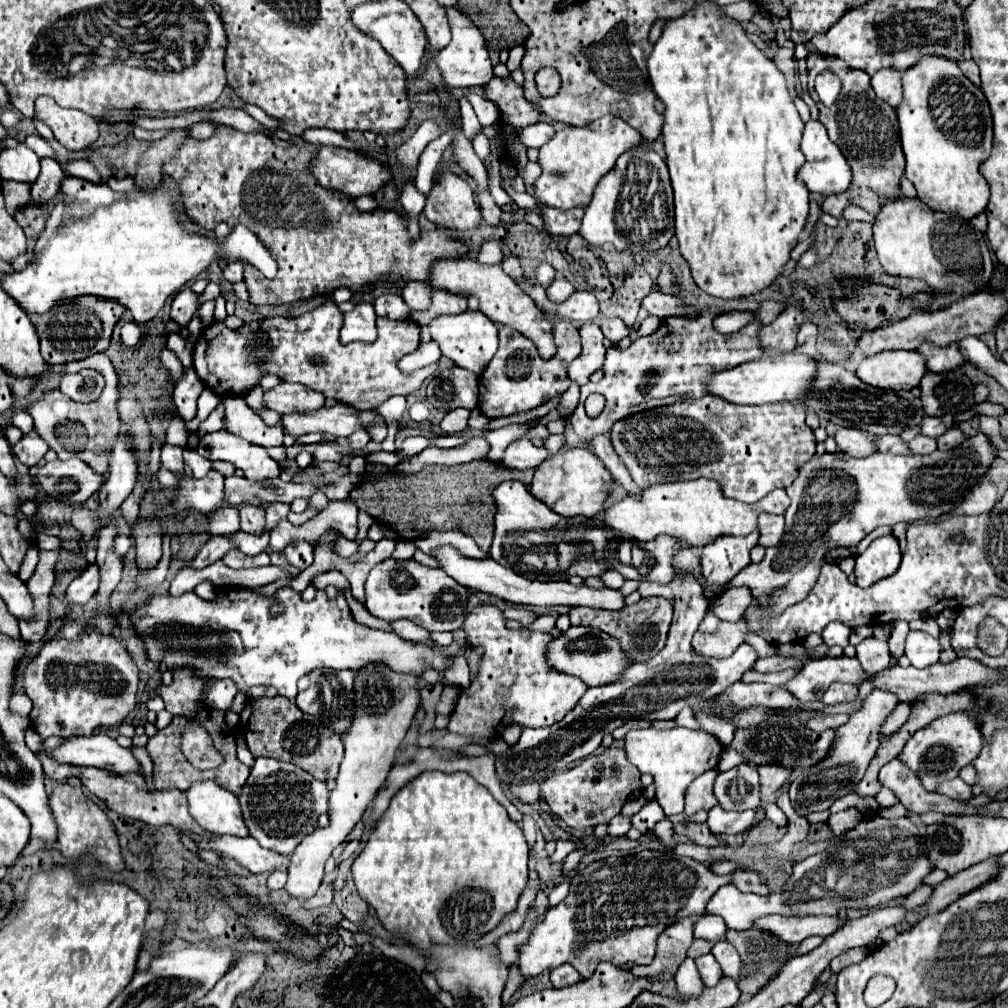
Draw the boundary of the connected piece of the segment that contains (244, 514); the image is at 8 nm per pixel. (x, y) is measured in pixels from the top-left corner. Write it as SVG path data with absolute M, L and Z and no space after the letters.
M248 504L238 508L238 512L240 512L240 528L244 532L250 532L250 534L264 532L264 508Z

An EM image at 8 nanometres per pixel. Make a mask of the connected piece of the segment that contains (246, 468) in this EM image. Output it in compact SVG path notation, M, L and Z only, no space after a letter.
M226 428L204 434L198 446L198 454L208 460L232 462L250 480L276 478L280 474L280 466L266 454L262 446L250 444Z

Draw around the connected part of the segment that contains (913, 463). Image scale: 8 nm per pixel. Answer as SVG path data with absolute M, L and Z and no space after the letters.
M978 432L976 436L966 436L964 442L956 448L950 448L946 452L936 450L928 456L896 456L874 452L868 458L850 458L840 454L824 454L820 458L812 458L800 468L798 478L786 488L792 504L786 510L786 530L782 534L782 540L778 542L778 546L766 550L762 562L748 564L748 568L736 574L730 584L748 586L752 590L752 596L756 598L772 596L772 608L780 612L786 606L806 598L818 578L820 562L824 560L826 550L836 546L856 546L868 532L884 524L894 526L898 522L938 518L952 512L964 502L966 494L986 476L996 456L998 450L994 448L994 444L988 440L988 436L984 436L984 432Z

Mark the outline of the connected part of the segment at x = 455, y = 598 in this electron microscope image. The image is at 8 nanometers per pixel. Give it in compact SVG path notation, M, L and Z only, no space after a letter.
M384 560L370 570L366 580L366 602L364 606L376 618L386 622L408 618L414 624L428 630L458 630L462 628L468 614L468 588L452 580L440 568L428 568L414 560Z

